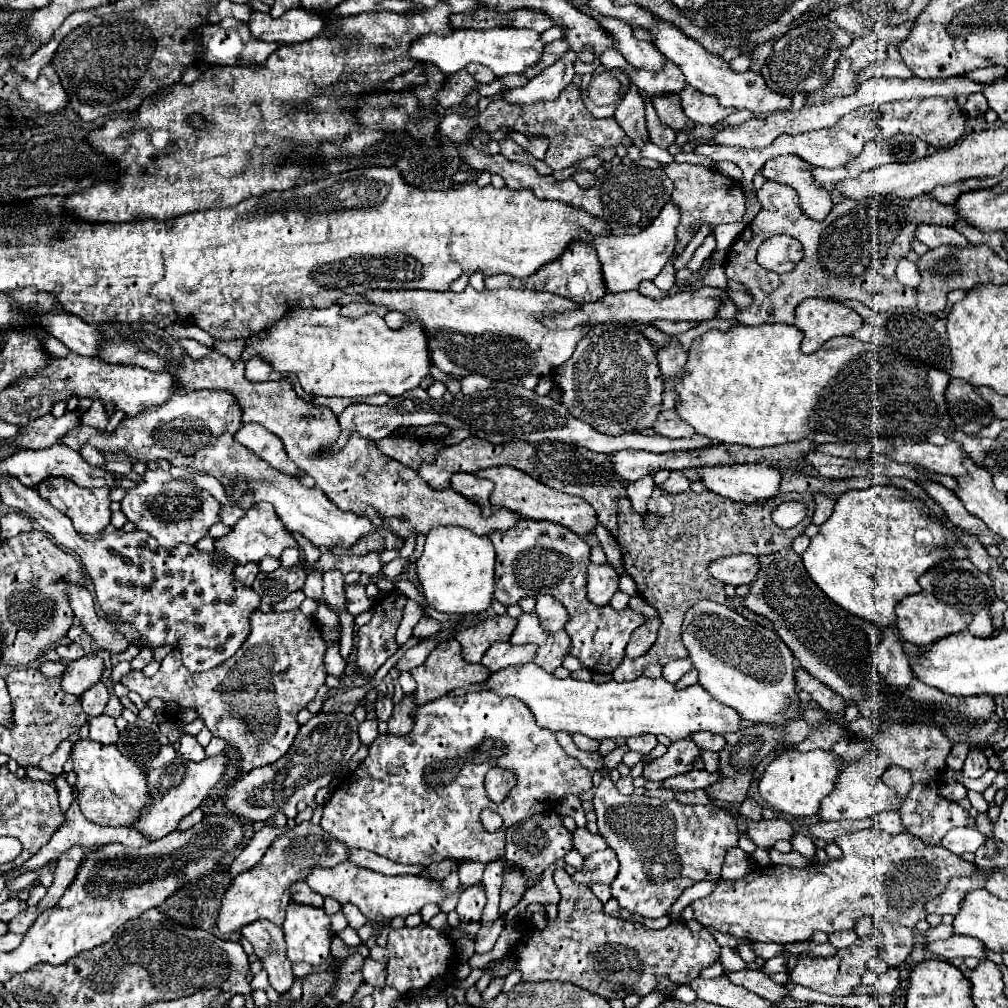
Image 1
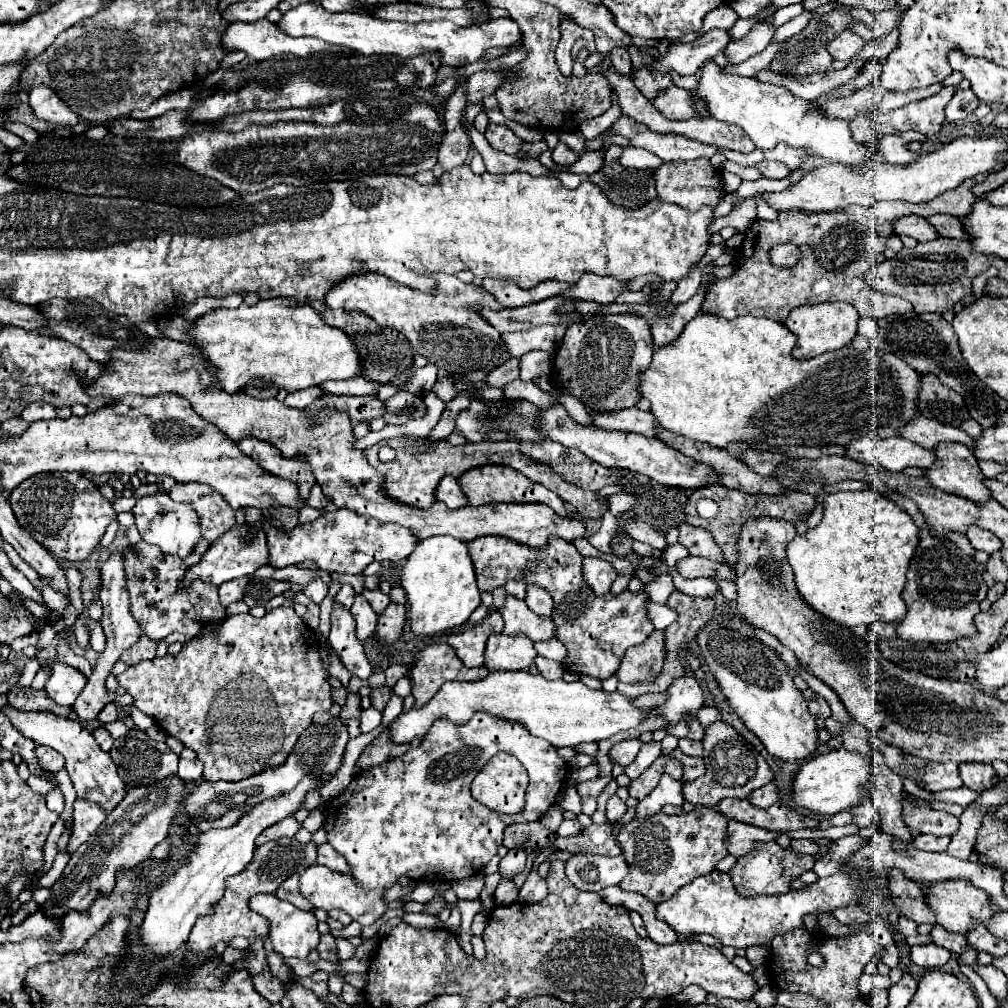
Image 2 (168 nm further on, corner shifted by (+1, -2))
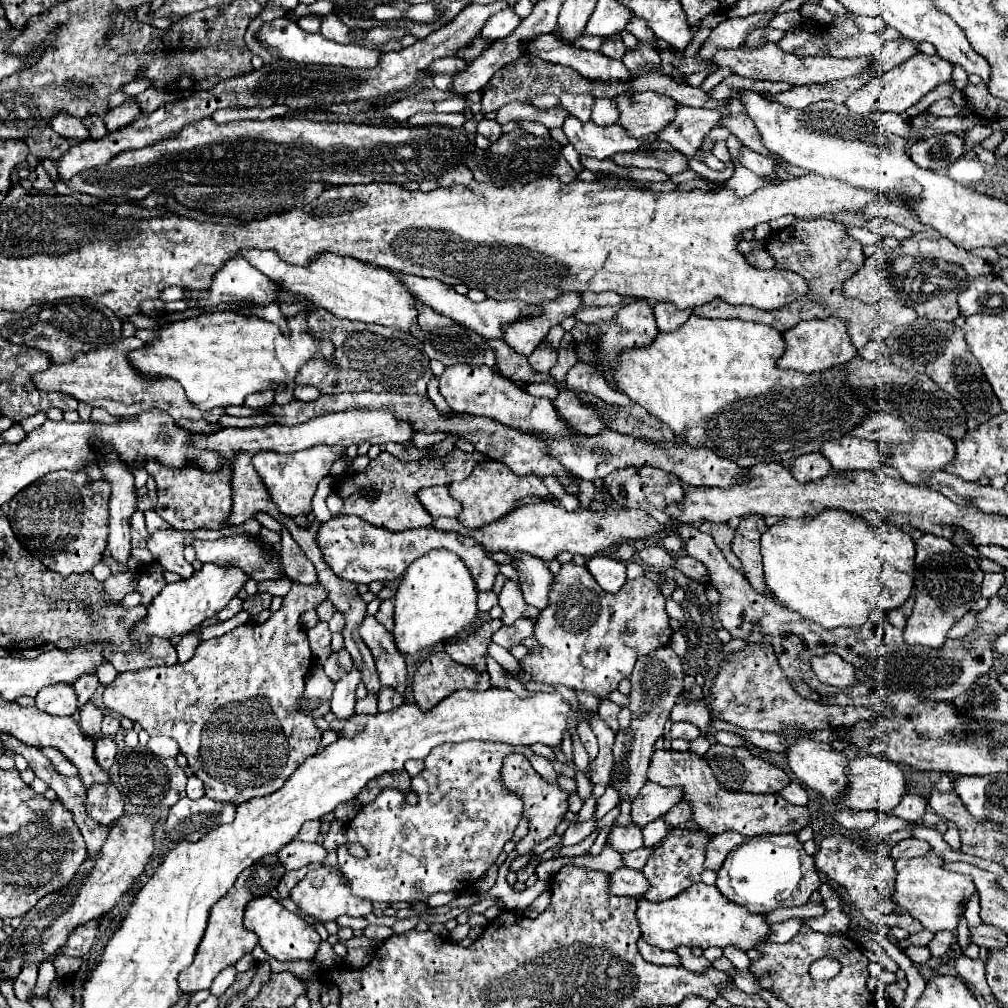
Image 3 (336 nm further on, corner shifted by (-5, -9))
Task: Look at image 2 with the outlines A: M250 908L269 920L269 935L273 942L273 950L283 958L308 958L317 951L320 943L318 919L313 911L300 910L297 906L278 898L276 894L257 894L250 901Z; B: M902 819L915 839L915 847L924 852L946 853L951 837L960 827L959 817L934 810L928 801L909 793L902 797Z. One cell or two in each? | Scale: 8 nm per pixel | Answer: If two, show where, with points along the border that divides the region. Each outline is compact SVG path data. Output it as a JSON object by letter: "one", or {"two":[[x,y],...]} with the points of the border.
{"A":"one","B":{"two":[[913,837],[920,833],[933,833],[950,837]]}}

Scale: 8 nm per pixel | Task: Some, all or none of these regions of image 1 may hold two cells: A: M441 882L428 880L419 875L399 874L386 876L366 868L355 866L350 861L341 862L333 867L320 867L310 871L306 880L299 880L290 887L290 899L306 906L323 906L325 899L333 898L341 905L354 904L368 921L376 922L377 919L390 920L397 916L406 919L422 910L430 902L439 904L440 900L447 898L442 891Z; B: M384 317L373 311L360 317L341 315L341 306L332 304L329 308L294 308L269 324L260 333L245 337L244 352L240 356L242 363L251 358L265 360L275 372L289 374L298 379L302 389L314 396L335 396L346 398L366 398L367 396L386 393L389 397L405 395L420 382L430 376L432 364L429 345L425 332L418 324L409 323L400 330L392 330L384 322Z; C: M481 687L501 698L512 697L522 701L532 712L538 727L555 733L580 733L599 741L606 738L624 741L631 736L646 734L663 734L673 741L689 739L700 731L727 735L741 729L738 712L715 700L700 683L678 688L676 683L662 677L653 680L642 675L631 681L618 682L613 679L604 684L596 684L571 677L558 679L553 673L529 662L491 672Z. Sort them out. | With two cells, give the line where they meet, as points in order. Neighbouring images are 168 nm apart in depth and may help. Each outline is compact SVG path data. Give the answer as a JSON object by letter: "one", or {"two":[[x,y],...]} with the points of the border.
{"A":{"two":[[305,881],[311,889],[325,898]]},"B":"one","C":"one"}

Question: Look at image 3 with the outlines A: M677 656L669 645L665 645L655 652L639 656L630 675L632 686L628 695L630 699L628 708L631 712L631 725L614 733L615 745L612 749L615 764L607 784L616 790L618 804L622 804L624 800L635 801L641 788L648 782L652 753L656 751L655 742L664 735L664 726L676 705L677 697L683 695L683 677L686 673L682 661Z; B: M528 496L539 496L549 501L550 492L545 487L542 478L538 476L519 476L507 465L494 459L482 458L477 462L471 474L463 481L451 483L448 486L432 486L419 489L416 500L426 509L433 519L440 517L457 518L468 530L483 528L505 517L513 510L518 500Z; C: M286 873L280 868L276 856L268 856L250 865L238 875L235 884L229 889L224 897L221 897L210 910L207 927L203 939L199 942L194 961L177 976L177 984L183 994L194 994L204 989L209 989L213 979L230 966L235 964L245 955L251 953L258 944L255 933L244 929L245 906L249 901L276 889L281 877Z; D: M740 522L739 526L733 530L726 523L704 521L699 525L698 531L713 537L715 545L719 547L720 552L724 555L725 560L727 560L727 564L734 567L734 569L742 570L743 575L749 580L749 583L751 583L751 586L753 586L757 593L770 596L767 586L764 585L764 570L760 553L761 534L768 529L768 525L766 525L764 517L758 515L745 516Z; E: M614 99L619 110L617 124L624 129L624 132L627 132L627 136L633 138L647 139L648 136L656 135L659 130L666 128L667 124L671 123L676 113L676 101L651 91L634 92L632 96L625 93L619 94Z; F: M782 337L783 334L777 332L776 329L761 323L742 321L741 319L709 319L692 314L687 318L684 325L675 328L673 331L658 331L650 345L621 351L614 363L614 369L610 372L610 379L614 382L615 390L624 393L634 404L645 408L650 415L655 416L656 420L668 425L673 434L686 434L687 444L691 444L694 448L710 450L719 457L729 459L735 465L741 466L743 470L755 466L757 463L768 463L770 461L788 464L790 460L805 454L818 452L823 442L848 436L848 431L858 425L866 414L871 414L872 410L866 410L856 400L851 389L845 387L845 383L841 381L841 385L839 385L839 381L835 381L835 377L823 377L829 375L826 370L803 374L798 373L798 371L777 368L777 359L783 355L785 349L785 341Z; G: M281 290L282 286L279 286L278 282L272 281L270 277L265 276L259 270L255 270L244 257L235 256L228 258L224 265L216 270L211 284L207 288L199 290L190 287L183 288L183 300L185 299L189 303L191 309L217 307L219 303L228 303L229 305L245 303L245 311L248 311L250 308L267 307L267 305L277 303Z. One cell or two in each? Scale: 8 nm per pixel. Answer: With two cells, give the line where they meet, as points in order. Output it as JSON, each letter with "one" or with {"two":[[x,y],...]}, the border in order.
{"A":"one","B":{"two":[[447,486],[448,493],[461,506],[460,513],[455,517]]},"C":"one","D":{"two":[[734,530],[730,548],[742,569]]},"E":"one","F":"one","G":"one"}

